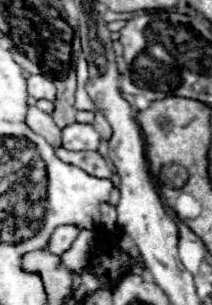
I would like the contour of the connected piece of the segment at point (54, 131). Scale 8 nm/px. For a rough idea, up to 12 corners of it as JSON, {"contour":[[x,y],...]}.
{"contour":[[28,108],[26,124],[42,134],[50,146],[60,148],[62,130],[52,116]]}

